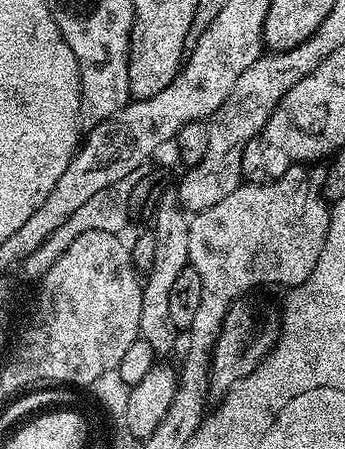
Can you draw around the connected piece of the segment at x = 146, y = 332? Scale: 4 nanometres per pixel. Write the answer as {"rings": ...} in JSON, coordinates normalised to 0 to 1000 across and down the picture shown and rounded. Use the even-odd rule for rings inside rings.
{"rings":[[[484,421],[464,432],[443,470],[449,492],[438,503],[446,523],[443,586],[420,608],[420,624],[409,661],[409,704],[400,719],[406,753],[443,773],[455,795],[490,788],[507,773],[519,737],[501,728],[490,704],[490,655],[501,648],[501,633],[516,608],[551,588],[548,568],[548,501],[551,486],[519,454],[516,428]]]}

